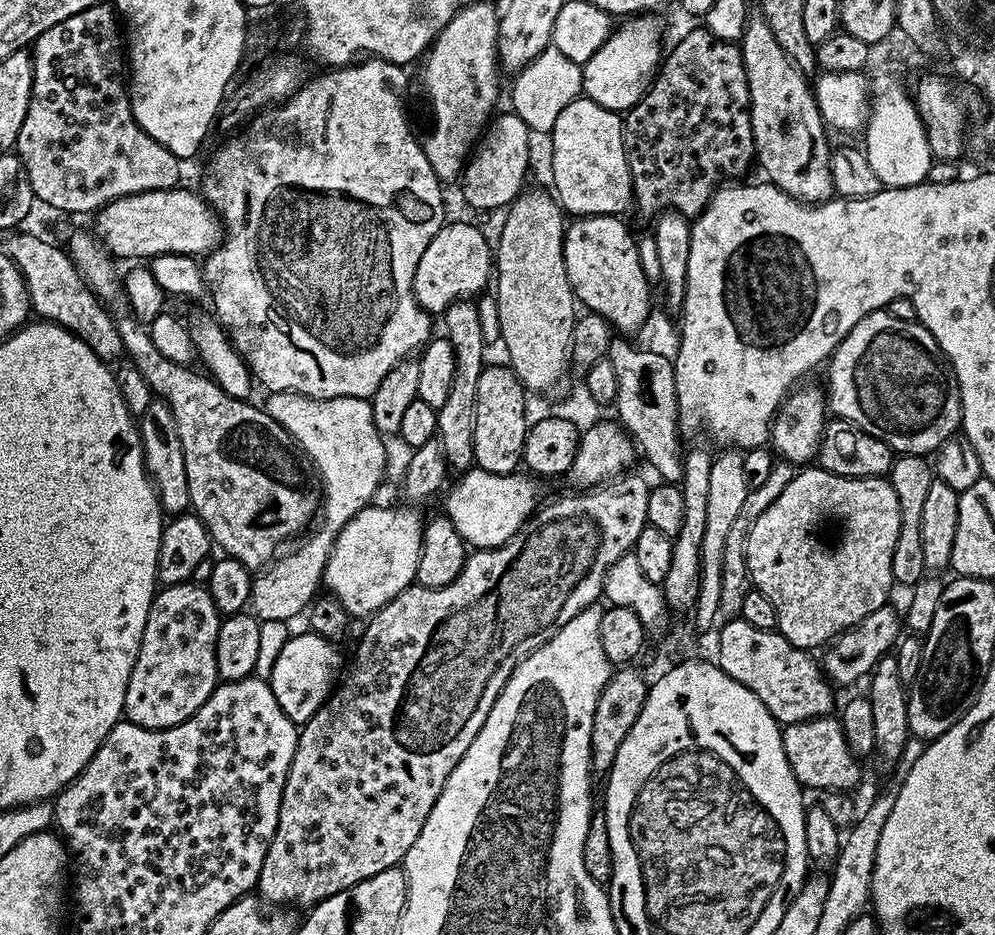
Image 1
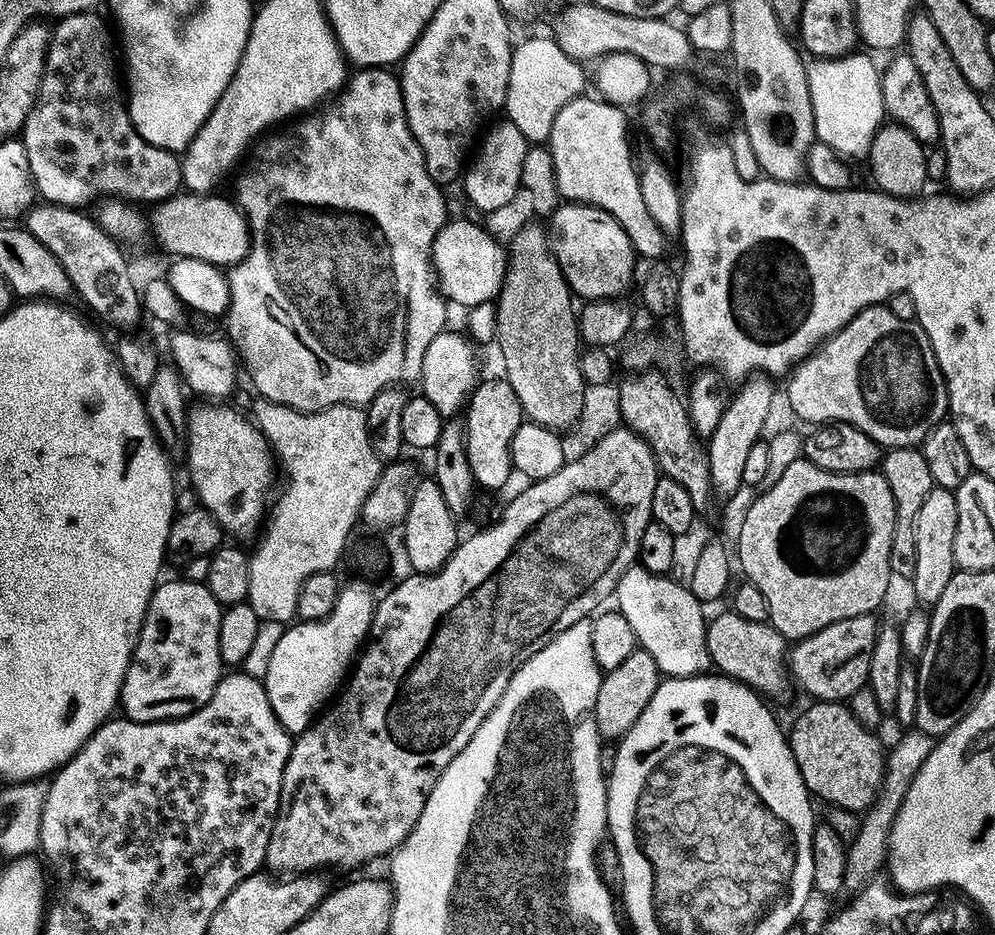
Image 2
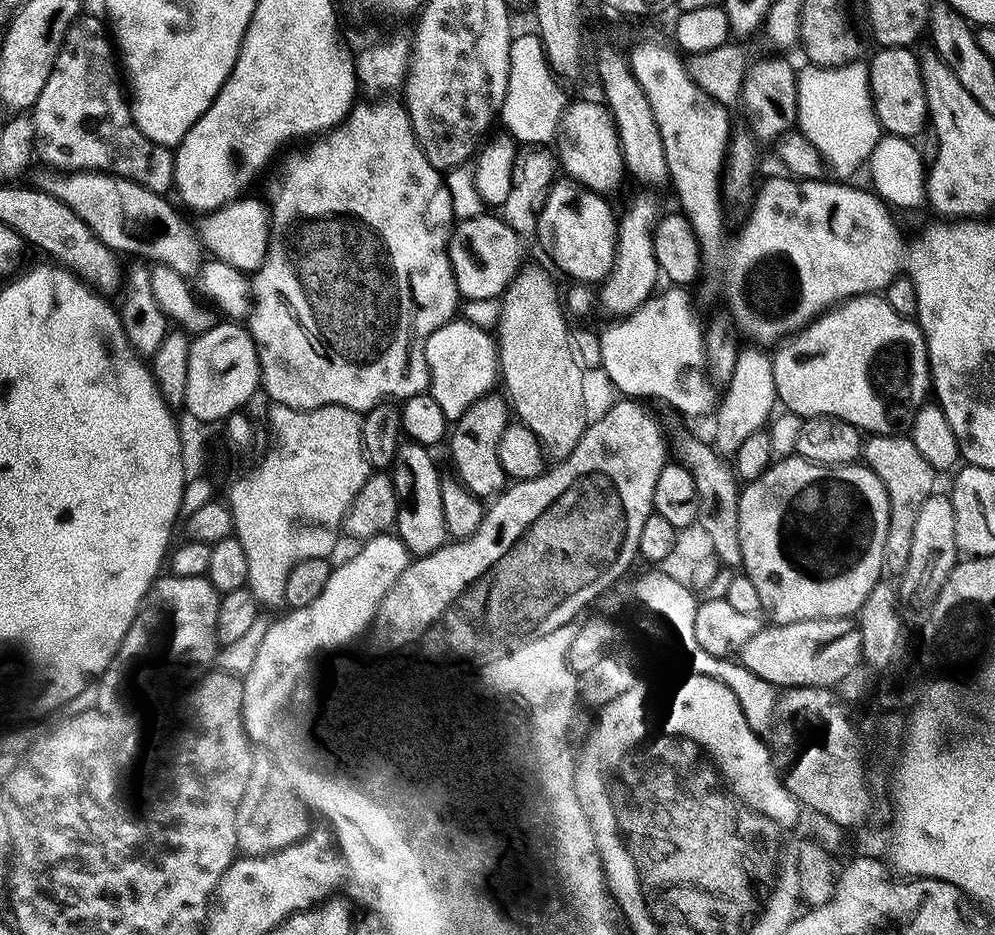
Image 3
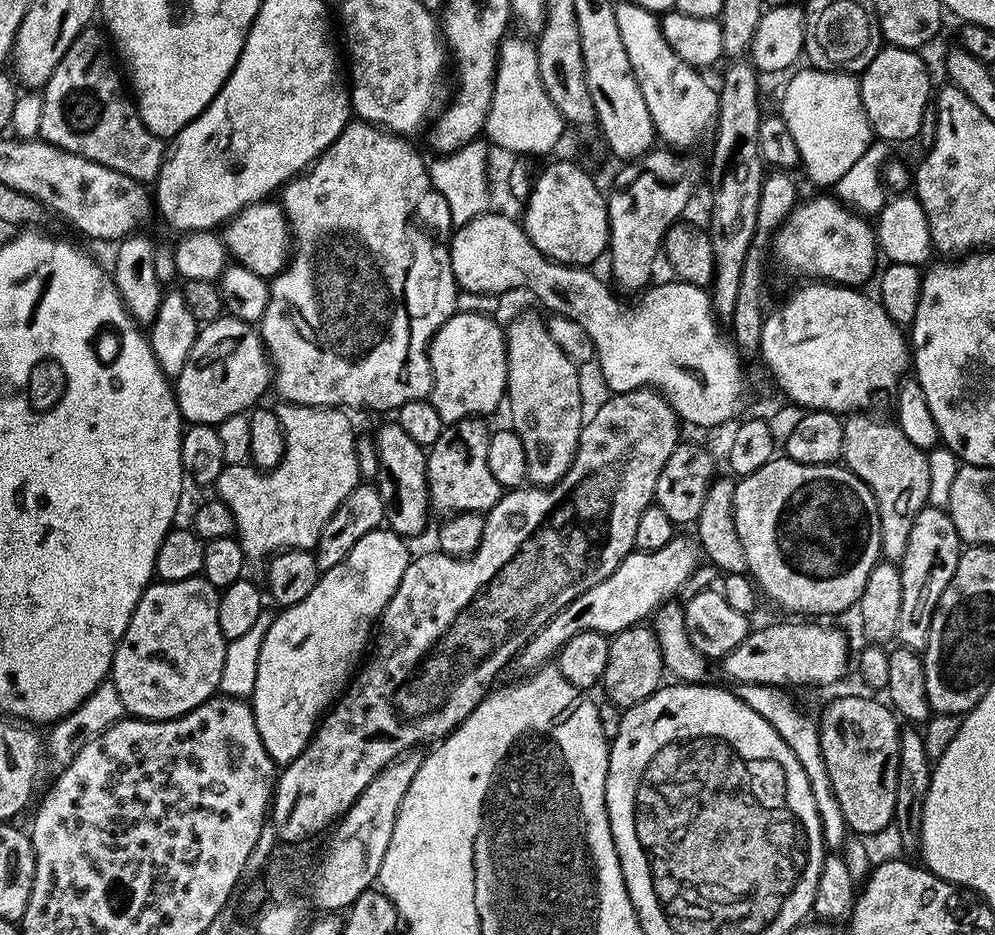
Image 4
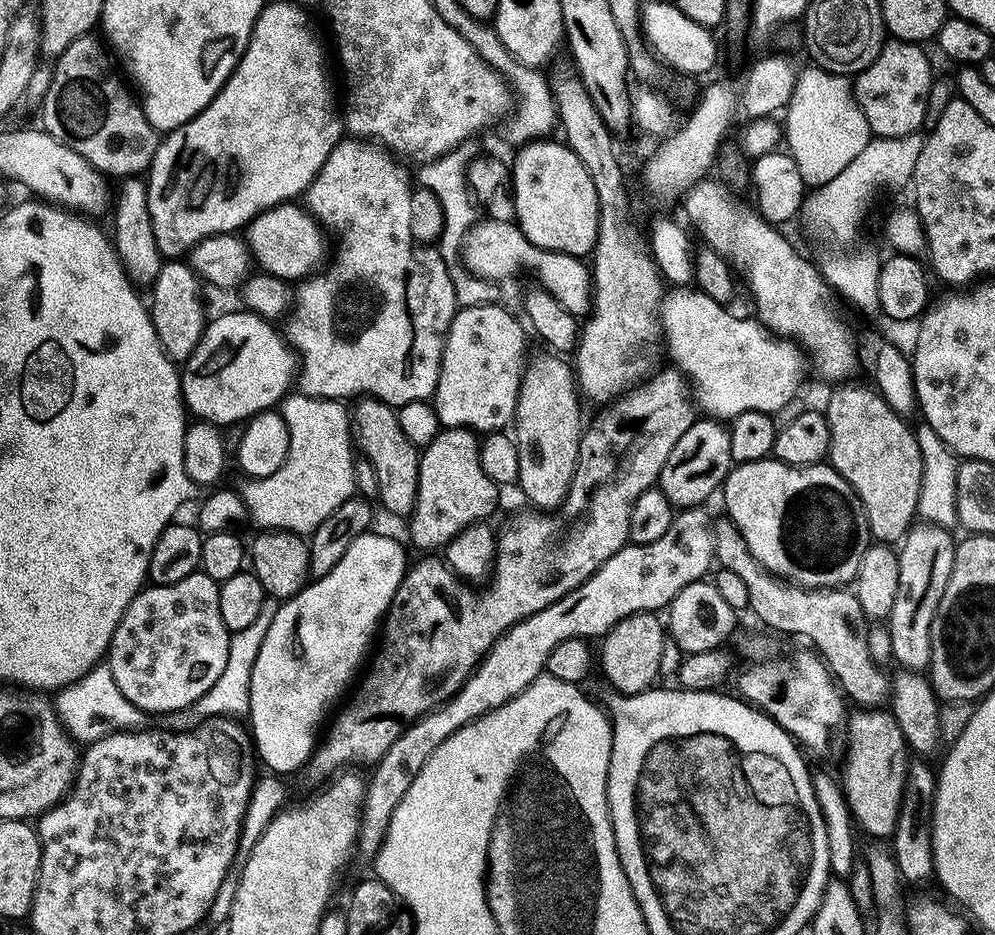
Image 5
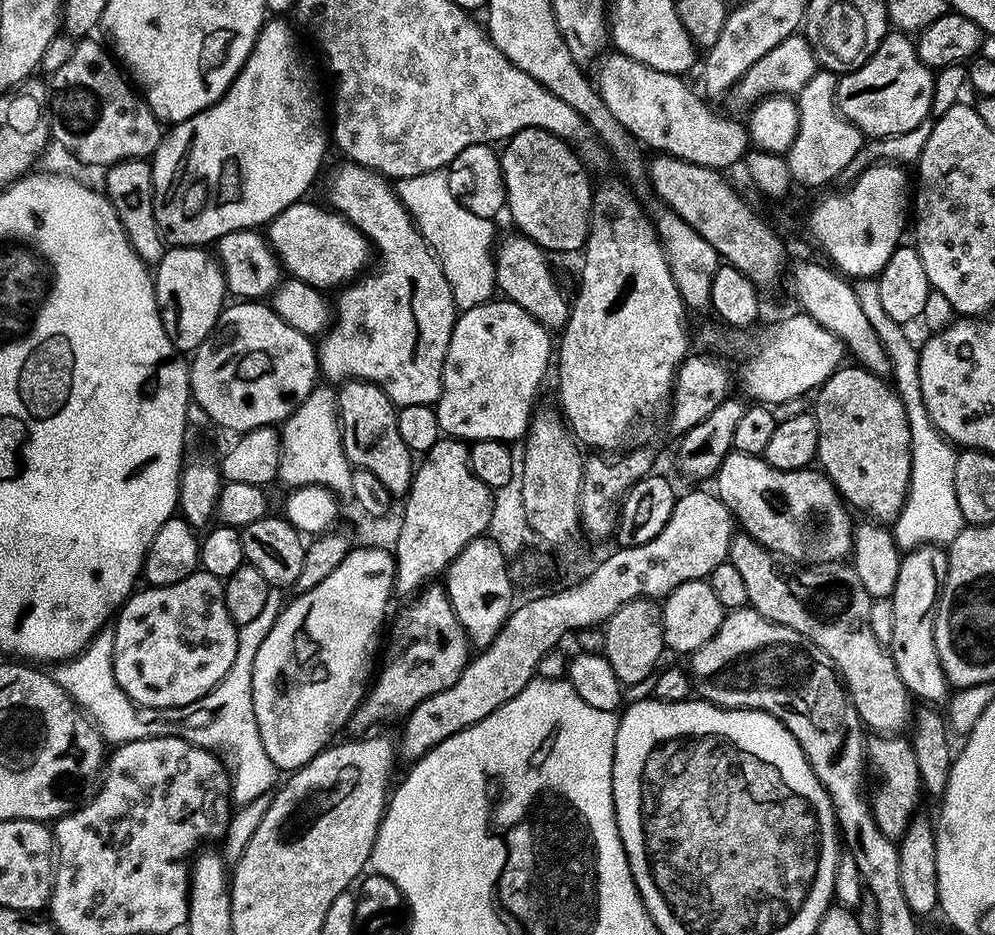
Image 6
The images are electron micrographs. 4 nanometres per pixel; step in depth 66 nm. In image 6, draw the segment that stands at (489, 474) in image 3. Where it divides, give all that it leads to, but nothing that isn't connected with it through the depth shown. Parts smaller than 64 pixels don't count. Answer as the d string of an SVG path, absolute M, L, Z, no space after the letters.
M441 438L428 452L423 453L424 460L415 465L412 473L412 488L403 497L402 530L394 549L396 558L396 579L394 588L404 598L411 597L421 591L436 575L447 573L450 562L458 558L458 554L474 537L485 535L491 522L495 498L493 489L488 488L475 474L470 466L469 445L455 438Z

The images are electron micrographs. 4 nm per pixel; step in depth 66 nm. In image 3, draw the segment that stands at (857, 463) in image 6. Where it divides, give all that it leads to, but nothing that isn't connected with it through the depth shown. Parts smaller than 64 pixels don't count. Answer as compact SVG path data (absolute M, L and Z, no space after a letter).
M904 434L891 436L869 435L862 444L862 460L870 471L878 474L882 486L886 486L886 494L890 504L890 524L886 530L886 550L884 566L890 573L902 574L906 570L906 562L910 562L910 545L914 538L914 526L918 519L918 510L922 510L922 502L934 494L932 488L938 480L938 473L932 469L930 462L918 454L918 446Z

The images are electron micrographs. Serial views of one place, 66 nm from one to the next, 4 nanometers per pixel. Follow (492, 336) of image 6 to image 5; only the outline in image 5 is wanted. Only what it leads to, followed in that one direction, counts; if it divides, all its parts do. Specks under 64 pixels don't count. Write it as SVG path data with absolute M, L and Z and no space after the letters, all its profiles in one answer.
M497 302L460 308L448 328L434 397L443 427L471 428L477 434L487 434L513 423L528 340L524 337L525 325L520 325L502 305Z

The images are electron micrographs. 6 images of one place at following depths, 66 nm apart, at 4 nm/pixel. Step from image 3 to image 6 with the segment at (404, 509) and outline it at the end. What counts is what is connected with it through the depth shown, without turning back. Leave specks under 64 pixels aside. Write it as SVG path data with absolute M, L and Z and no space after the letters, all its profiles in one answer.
M346 380L336 392L336 410L339 413L341 442L344 454L352 466L365 468L386 486L389 497L403 498L412 488L414 453L398 434L397 405L392 403L377 384L365 380Z

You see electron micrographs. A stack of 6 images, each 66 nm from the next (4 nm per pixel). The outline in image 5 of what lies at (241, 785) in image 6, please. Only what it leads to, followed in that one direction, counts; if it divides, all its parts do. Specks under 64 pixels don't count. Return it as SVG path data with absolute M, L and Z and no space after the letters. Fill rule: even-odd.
M265 595L258 617L250 621L250 626L243 630L231 633L228 637L228 653L226 654L226 666L222 669L222 675L218 682L202 694L192 706L183 708L182 711L167 713L163 724L171 731L189 731L194 728L198 718L240 718L245 715L250 706L250 678L254 670L254 662L258 658L258 650L262 650L262 642L266 642L266 634L270 631L270 622L274 614L280 608L281 603L272 596ZM106 664L93 667L80 680L55 693L54 707L60 723L70 737L80 744L89 744L120 731L139 731L147 727L149 715L132 702L118 689L113 672Z

